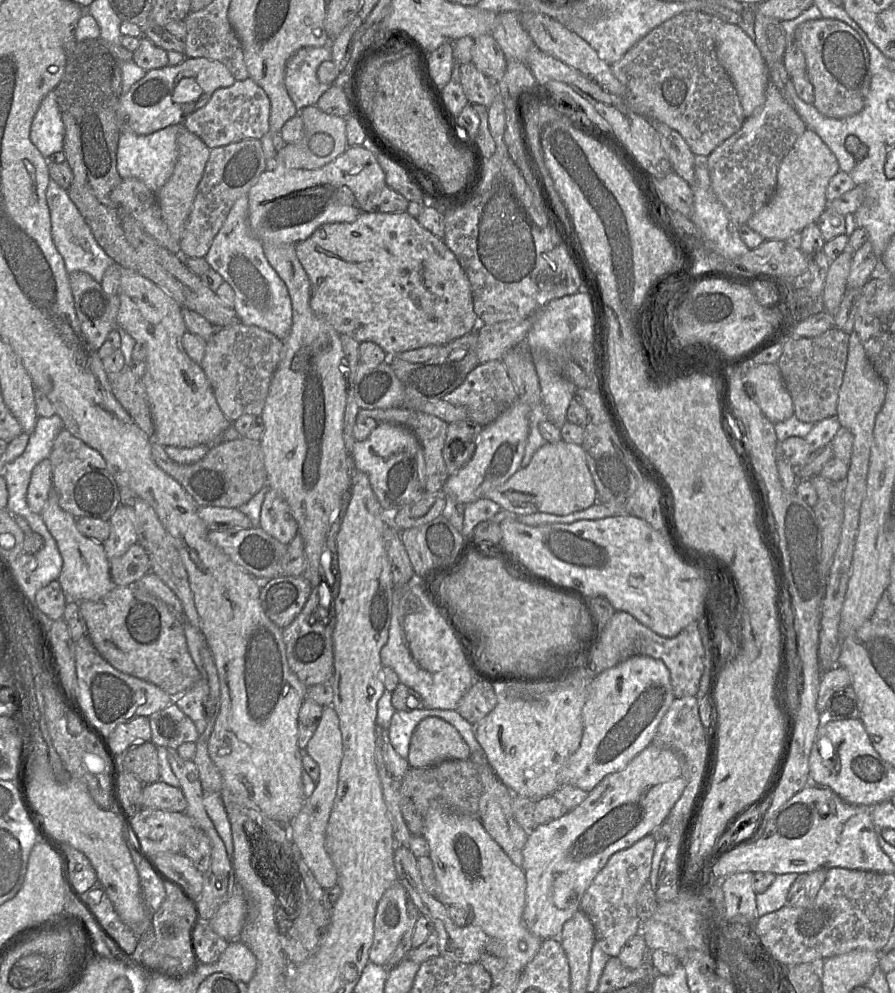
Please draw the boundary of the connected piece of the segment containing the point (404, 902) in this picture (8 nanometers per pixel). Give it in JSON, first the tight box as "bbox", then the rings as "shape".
{"bbox":[369,882,408,966],"shape":[[[400,882],[381,897],[374,919],[373,942],[369,962],[385,966],[396,950],[408,924],[408,894]]]}

